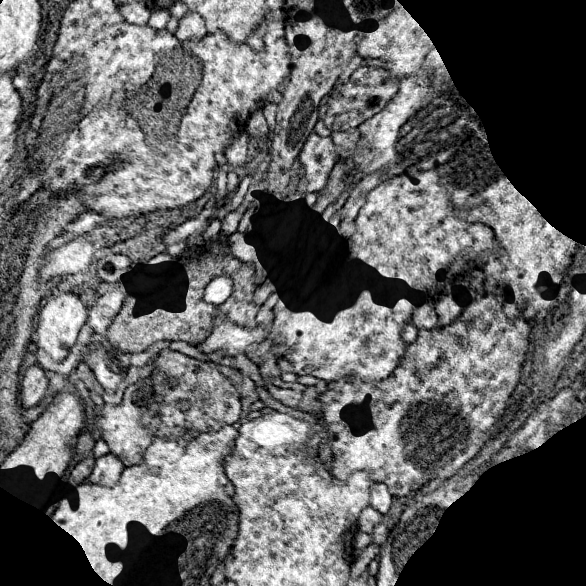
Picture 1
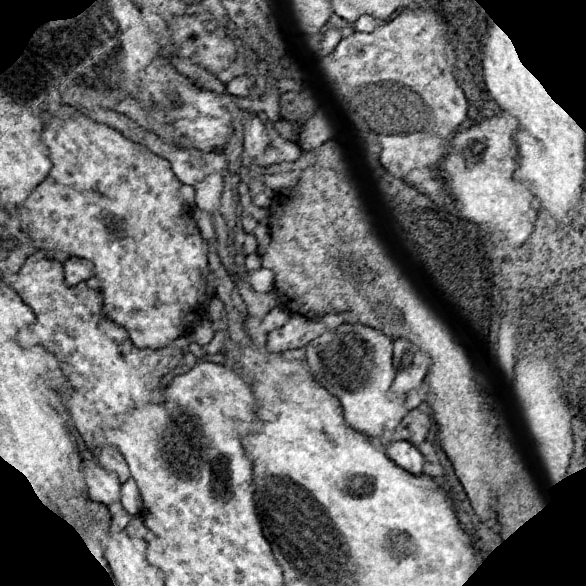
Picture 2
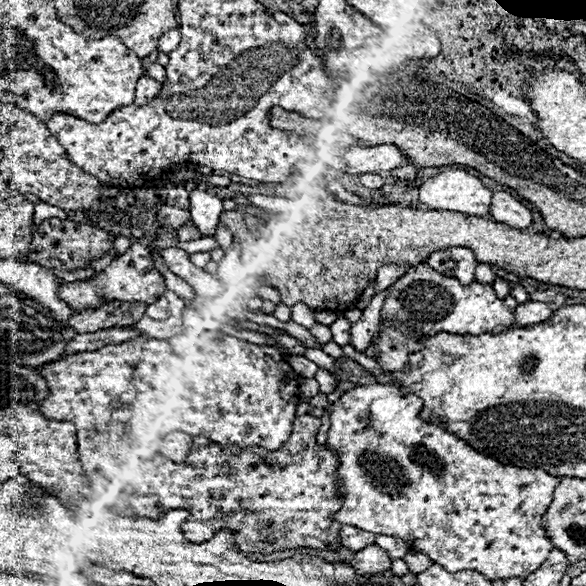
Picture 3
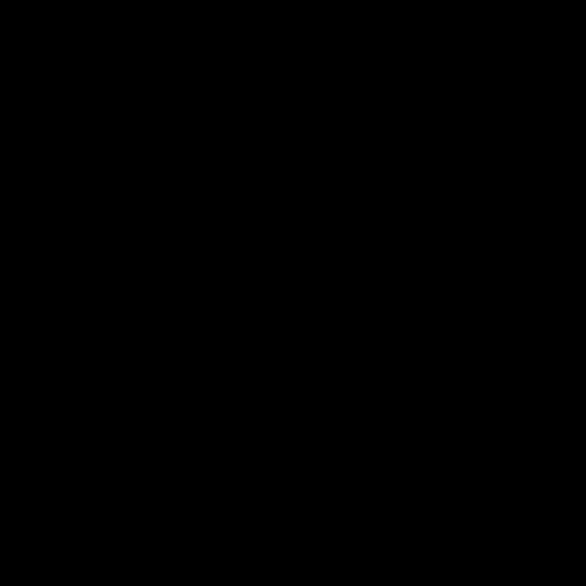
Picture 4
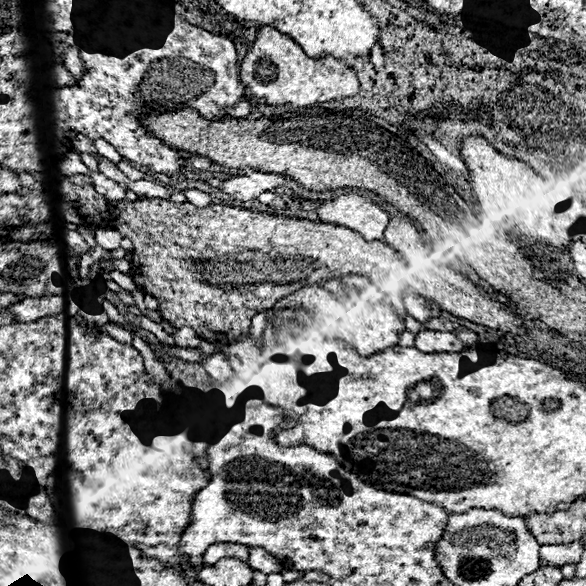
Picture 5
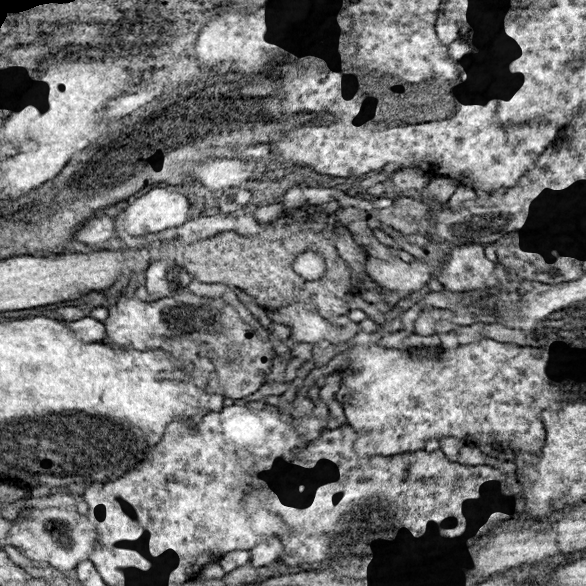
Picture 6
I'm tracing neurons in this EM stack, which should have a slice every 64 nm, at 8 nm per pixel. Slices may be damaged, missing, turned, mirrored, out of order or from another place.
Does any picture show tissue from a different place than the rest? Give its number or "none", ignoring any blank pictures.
none

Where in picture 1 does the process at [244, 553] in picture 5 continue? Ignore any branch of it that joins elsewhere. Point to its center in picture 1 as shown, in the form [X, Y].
[380, 499]

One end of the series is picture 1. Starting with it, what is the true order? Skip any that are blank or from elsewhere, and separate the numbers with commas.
1, 6, 3, 2, 5

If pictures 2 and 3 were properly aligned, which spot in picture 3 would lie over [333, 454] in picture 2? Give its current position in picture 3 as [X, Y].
[483, 364]

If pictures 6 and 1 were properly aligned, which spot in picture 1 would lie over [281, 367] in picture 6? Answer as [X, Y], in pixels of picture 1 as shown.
[237, 382]

